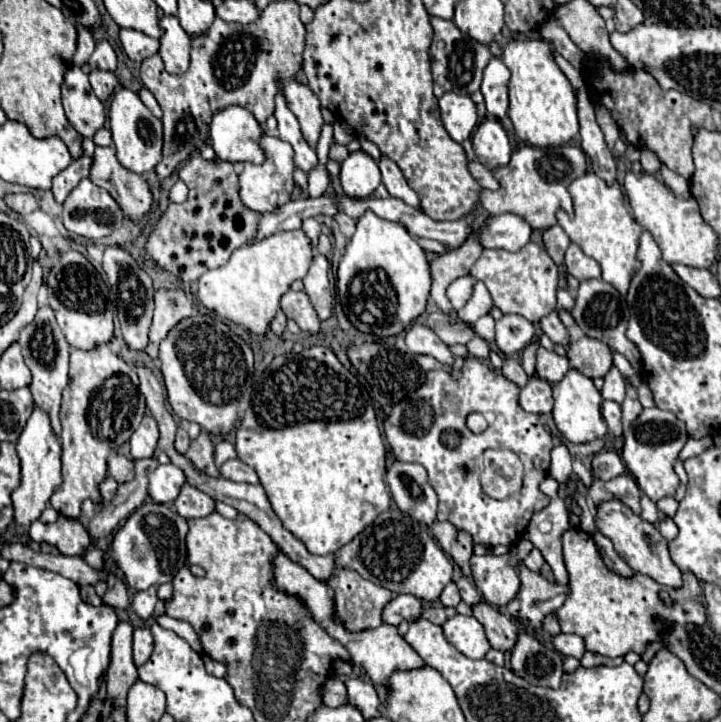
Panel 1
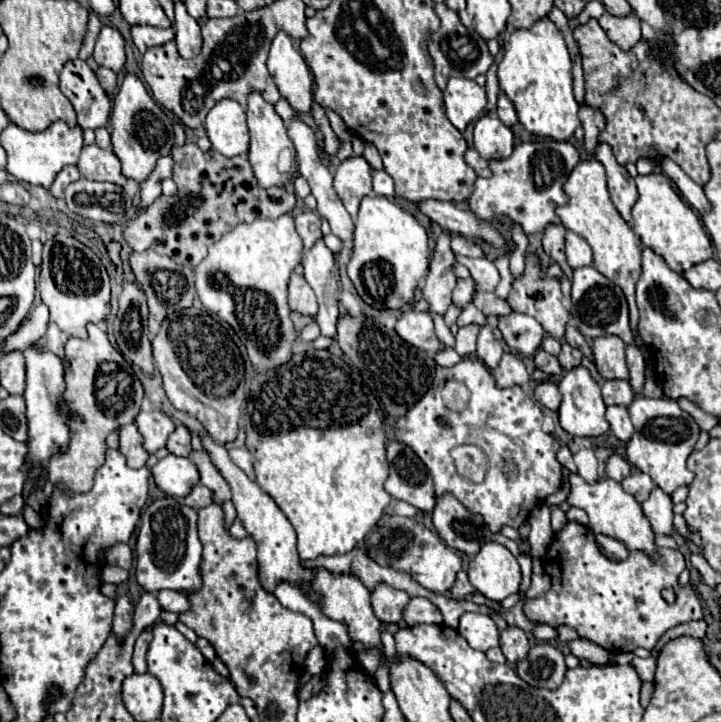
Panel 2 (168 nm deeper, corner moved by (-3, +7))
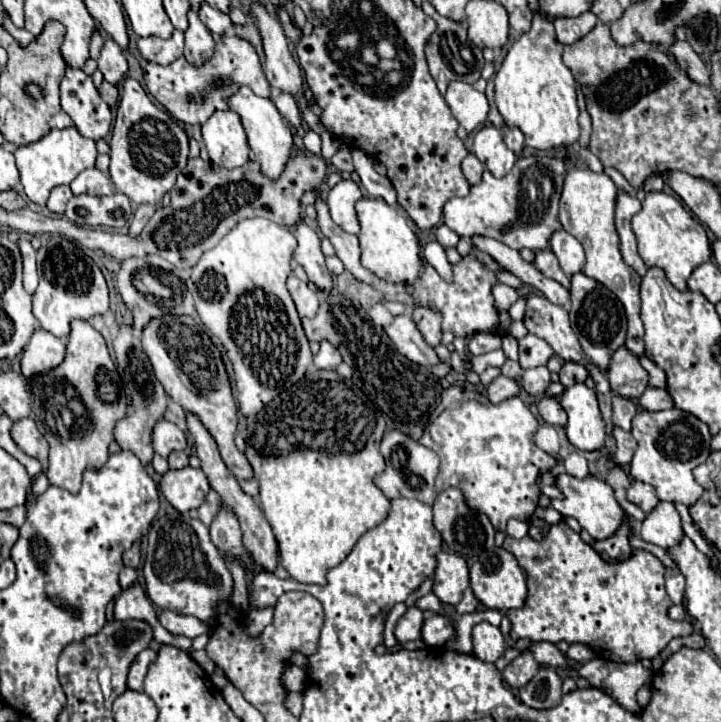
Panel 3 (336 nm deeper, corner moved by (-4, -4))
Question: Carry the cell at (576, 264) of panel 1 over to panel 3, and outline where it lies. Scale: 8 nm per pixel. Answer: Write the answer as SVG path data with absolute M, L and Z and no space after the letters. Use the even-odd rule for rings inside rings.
M564 229L554 231L554 235L550 237L550 249L558 257L560 267L566 275L574 275L574 273L582 271L582 267L584 267L584 249L582 249L580 241L574 235L566 233Z

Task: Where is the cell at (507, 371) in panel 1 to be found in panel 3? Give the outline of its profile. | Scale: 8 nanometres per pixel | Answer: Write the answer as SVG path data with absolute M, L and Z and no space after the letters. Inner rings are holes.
M498 375L492 383L486 385L486 397L490 403L500 403L504 399L510 399L510 397L516 397L520 393L520 387L518 383L514 383L512 379L506 379L504 375Z

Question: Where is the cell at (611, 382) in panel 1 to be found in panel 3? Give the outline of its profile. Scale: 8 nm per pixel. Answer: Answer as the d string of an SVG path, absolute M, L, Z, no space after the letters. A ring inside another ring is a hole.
M614 397L612 399L612 407L614 407L614 425L624 429L624 431L630 431L630 423L632 423L632 417L636 415L636 405L630 401L630 399L624 399L624 397Z

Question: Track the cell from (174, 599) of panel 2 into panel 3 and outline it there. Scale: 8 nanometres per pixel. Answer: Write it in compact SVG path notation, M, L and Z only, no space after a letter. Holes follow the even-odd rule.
M164 611L160 615L160 623L172 635L184 635L184 637L192 637L192 639L208 631L208 627L202 621L188 617L188 615L178 615L174 611Z

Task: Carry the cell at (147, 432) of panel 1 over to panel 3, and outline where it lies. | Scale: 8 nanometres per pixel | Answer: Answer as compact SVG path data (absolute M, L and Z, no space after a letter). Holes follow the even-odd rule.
M164 419L156 423L152 433L152 443L154 443L154 451L162 457L168 457L172 451L184 451L188 447L186 433L174 423Z

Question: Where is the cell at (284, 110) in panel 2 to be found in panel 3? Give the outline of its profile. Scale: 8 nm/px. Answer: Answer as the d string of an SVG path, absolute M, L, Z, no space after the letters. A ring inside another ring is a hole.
M280 93L278 99L274 99L274 105L276 105L276 109L280 111L280 115L282 115L292 127L296 127L296 131L302 129L300 109L298 109L298 105L296 105L296 99L294 99L290 93Z

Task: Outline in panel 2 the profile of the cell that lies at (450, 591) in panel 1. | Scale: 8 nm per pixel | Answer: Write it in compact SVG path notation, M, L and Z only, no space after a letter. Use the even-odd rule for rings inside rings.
M459 572L457 574L457 580L455 580L453 588L451 588L451 596L453 598L467 598L471 592L473 592L473 586L471 586L467 574L465 572Z

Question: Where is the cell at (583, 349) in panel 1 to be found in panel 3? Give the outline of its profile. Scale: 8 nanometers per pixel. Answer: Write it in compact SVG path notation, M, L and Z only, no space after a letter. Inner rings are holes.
M620 347L610 359L608 371L612 391L628 399L638 399L648 383L648 371L640 365L640 357L634 355L628 347Z

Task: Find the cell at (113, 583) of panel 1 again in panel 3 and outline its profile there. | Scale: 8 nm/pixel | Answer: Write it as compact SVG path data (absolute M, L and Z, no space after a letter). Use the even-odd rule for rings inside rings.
M136 543L136 545L132 545L132 547L124 553L124 565L126 565L126 567L138 567L140 557L142 557L142 549L140 549L140 543Z

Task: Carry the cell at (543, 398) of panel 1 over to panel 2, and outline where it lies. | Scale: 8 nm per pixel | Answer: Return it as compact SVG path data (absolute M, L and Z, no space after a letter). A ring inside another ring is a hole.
M543 380L535 388L535 400L549 410L557 410L561 404L561 392L553 380Z

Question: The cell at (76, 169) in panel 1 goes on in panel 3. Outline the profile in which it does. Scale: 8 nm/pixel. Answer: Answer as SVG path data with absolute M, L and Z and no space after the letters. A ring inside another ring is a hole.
M56 187L56 189L52 189L46 207L48 207L50 211L54 211L54 213L64 213L66 203L70 201L70 197L72 197L70 187Z

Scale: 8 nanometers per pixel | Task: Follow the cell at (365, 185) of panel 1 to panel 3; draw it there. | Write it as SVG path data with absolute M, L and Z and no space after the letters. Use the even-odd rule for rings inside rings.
M352 179L340 181L326 195L326 205L328 205L332 221L338 227L342 227L346 233L352 233L352 235L358 235L358 231L360 231L356 211L354 211L354 203L360 197L364 197L364 195L362 195L360 187Z

